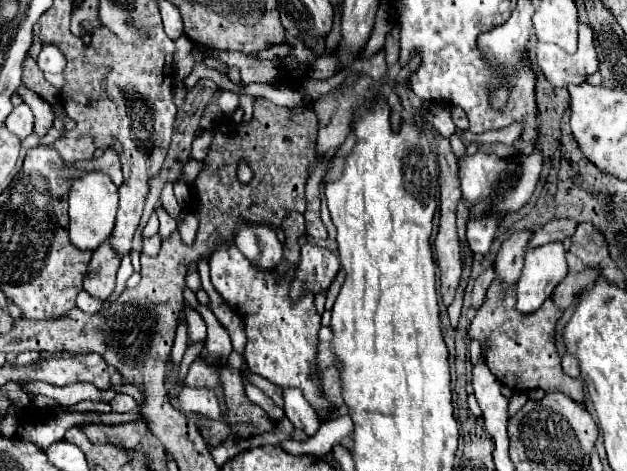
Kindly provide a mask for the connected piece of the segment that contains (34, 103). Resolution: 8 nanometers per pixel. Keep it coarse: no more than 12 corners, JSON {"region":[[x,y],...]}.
{"region":[[34,91],[16,93],[34,113],[34,131],[42,137],[54,123],[50,103]]}

